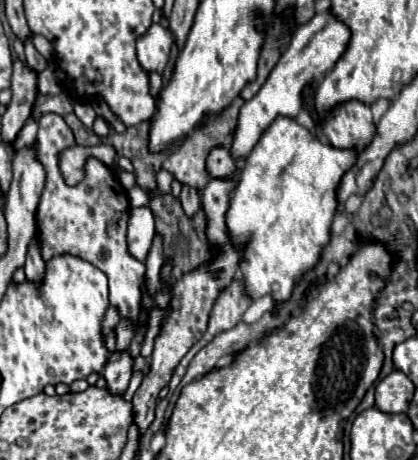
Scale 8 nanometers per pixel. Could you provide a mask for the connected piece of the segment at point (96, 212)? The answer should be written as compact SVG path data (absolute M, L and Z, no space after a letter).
M44 113L38 121L36 151L46 169L46 185L36 209L36 239L40 243L40 253L44 261L56 255L74 255L94 267L98 267L108 277L110 305L116 307L122 319L138 325L140 317L140 283L146 273L146 265L128 253L126 227L130 217L130 201L126 189L116 179L114 171L102 161L88 157L84 163L84 179L70 187L64 183L60 171L60 153L76 145L72 129L66 125L62 115Z

